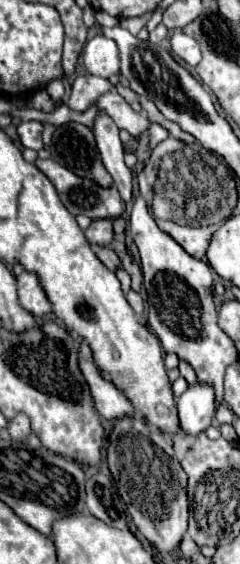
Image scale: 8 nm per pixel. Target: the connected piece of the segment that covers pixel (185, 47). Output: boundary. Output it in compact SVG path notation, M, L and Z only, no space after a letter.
M176 30L172 34L172 50L190 66L196 66L200 62L200 44L182 30Z

